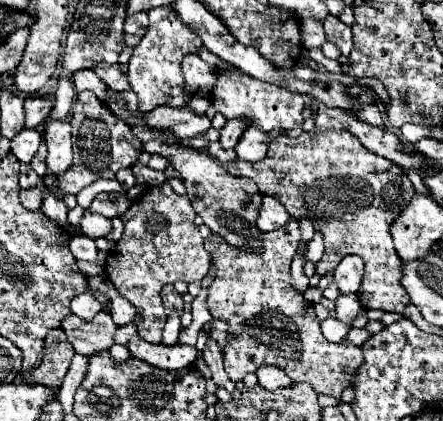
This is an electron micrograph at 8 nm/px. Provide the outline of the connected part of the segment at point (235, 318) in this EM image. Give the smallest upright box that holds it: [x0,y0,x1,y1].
[205,219,363,395]

